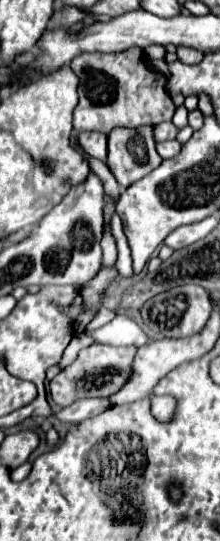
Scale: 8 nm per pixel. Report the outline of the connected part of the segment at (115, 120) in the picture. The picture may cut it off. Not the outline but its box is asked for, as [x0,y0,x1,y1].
[70,48,176,134]

